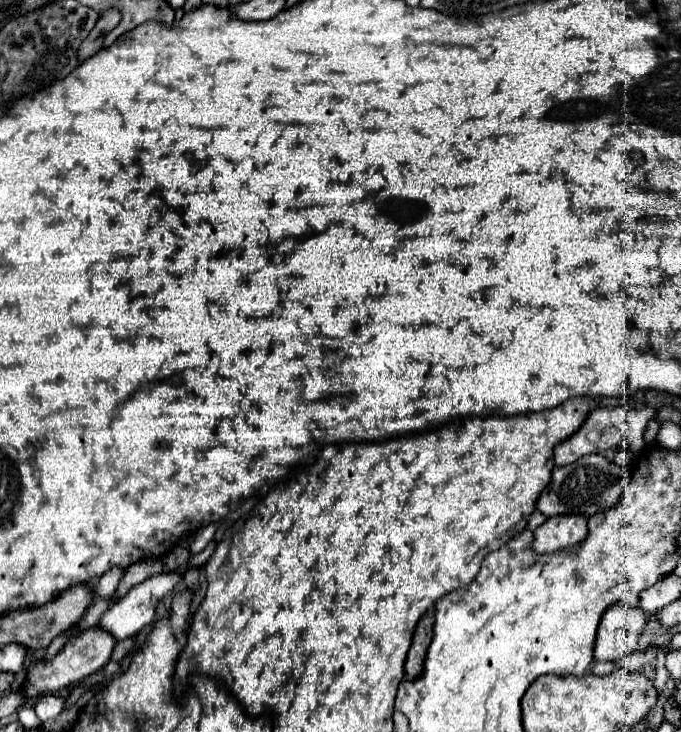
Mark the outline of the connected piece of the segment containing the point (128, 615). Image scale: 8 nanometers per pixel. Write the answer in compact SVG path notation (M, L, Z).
M161 572L131 588L121 600L117 600L99 620L99 626L111 632L117 640L125 640L137 634L143 626L155 618L157 602L167 596L181 580L177 572Z

